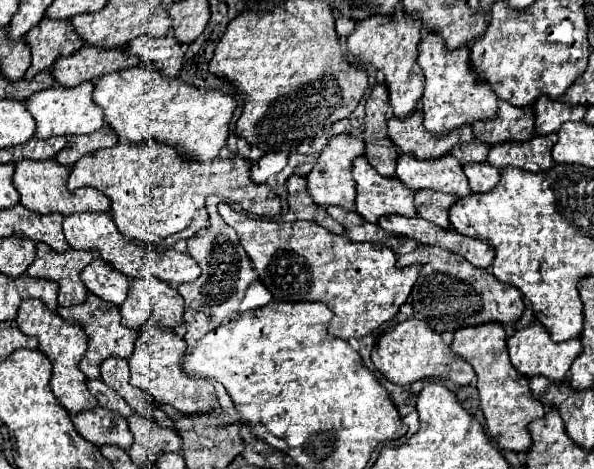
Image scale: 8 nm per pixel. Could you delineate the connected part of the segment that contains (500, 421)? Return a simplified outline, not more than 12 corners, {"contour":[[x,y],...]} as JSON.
{"contour":[[500,323],[460,327],[452,351],[476,371],[498,447],[528,451],[546,411],[514,371]]}

